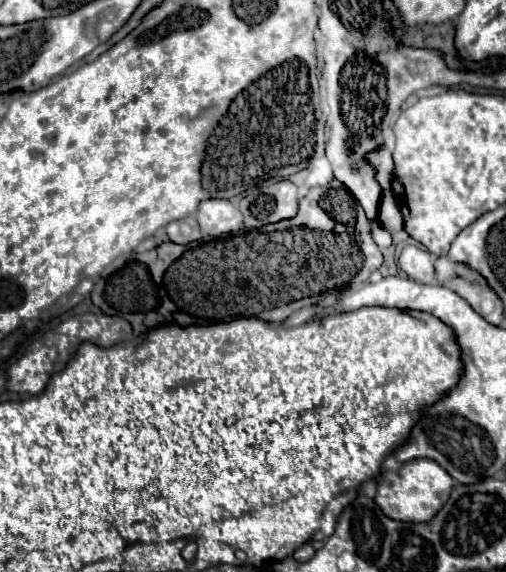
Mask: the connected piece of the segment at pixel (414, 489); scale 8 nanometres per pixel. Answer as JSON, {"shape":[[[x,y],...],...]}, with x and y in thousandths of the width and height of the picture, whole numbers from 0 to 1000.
{"shape":[[[816,802],[808,809],[796,809],[781,823],[753,823],[753,830],[745,834],[741,879],[773,907],[800,914],[848,911],[879,883],[879,872],[887,872],[895,848],[895,834],[856,802]]]}

